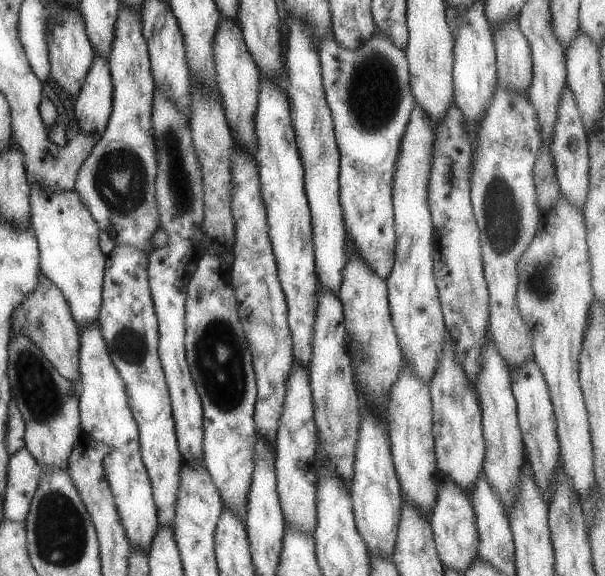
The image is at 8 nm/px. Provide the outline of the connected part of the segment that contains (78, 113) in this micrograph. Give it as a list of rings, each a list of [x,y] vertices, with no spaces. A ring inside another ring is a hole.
[[[93,50],[92,62],[74,98],[75,118],[82,133],[101,136],[112,112],[112,80],[108,58]]]

